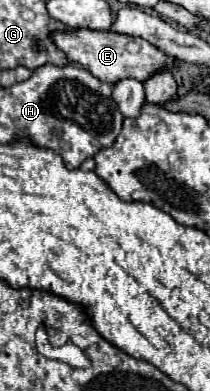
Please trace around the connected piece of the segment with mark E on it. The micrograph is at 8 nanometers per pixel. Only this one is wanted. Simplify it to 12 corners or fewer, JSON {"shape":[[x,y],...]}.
{"shape":[[54,31],[54,45],[96,79],[144,81],[172,57],[140,37]]}

